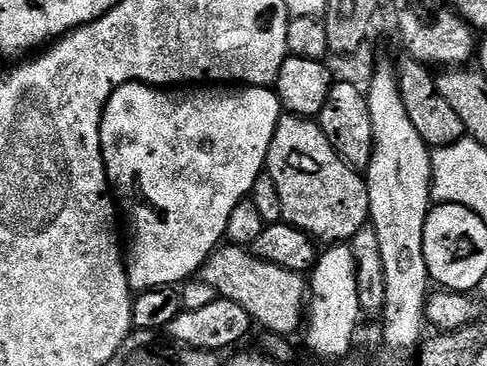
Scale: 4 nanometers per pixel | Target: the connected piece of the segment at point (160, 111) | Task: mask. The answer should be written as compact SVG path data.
M126 82L113 92L113 96L107 101L107 107L103 109L101 148L103 163L107 169L107 181L121 199L122 213L123 210L127 213L127 222L131 225L131 250L129 246L125 254L125 265L132 291L142 292L158 286L178 287L202 271L207 257L224 241L229 215L233 212L233 208L237 208L237 204L250 195L257 176L264 173L269 144L273 140L273 132L277 128L280 117L279 95L274 89L265 86L224 88L219 84L203 84L198 88L175 88L168 92L157 86L149 86L146 82Z

